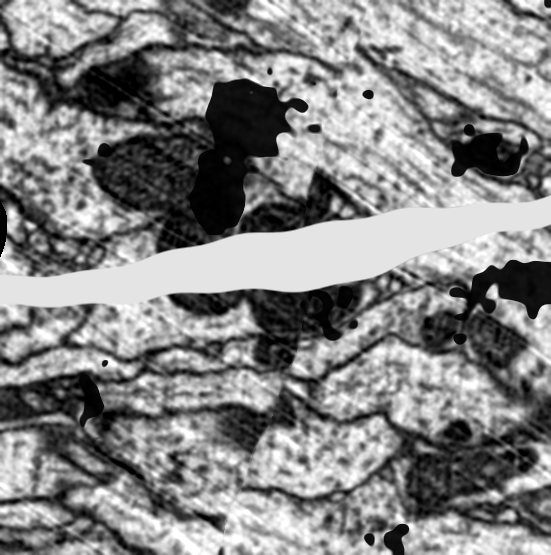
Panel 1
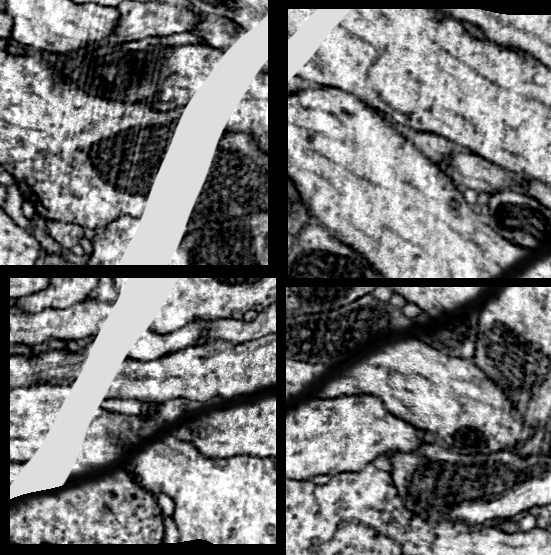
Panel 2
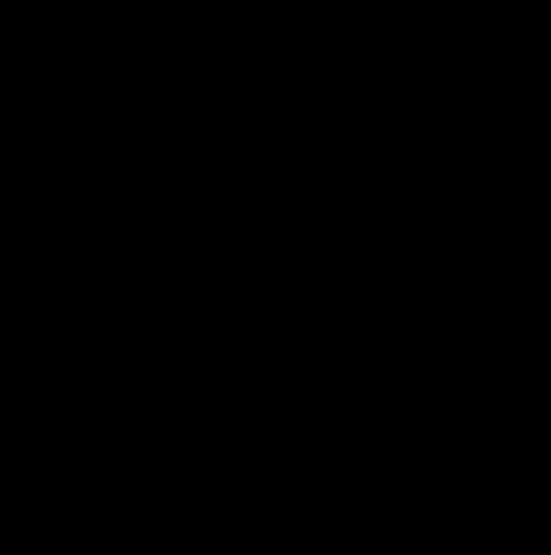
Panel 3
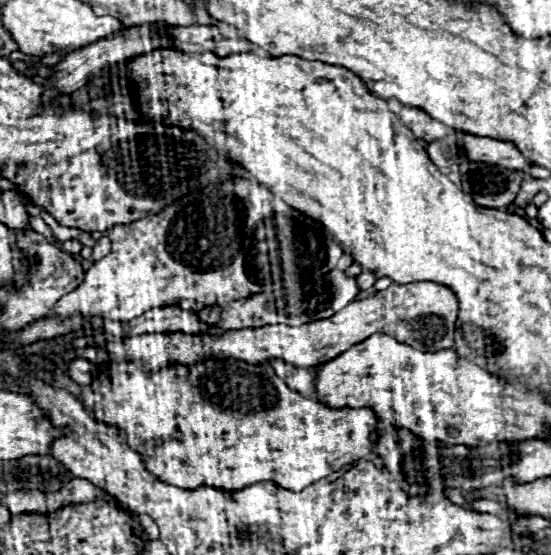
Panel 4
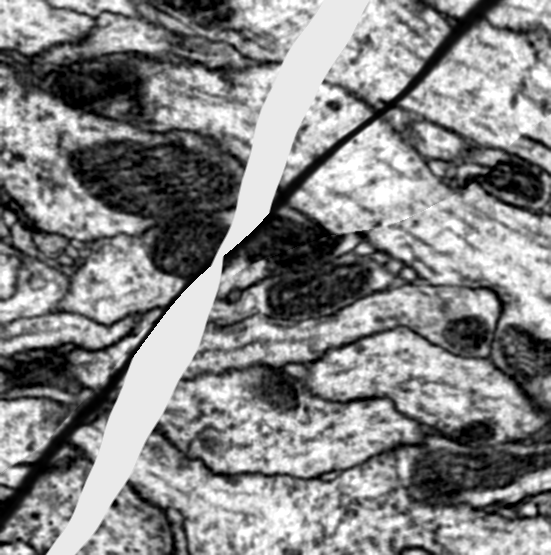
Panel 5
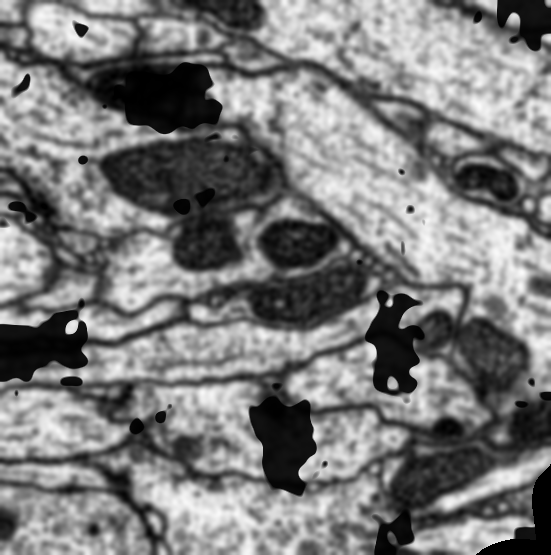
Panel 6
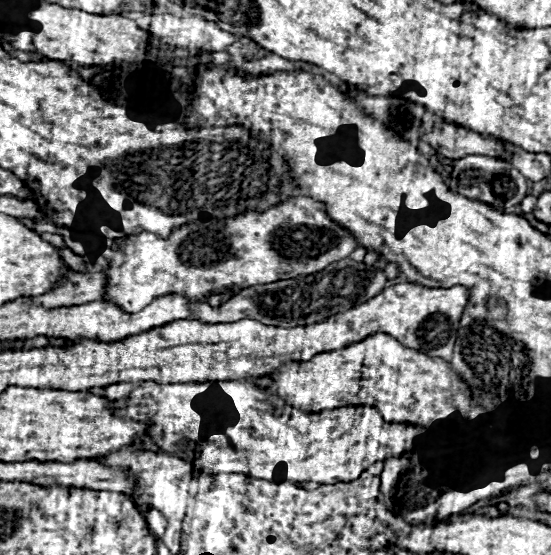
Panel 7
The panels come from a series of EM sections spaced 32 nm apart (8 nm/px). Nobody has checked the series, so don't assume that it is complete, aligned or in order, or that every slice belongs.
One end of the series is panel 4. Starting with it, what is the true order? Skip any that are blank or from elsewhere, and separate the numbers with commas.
4, 1, 5, 2, 6, 7

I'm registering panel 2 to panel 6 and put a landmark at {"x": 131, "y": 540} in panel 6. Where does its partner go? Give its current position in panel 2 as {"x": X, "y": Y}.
{"x": 144, "y": 522}

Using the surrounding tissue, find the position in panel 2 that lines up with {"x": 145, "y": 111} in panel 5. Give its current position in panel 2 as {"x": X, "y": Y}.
{"x": 154, "y": 93}

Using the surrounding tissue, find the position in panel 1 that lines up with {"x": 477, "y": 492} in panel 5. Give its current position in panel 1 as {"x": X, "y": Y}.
{"x": 460, "y": 498}

